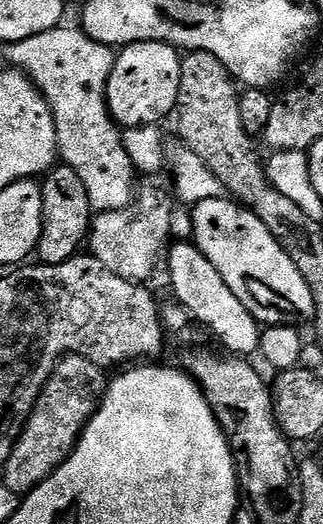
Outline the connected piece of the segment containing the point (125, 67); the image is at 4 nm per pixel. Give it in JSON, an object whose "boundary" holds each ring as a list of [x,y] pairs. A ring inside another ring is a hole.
{"boundary":[[[139,41],[128,45],[115,58],[107,84],[107,109],[116,125],[159,125],[175,113],[181,83],[181,53],[164,41]]]}

